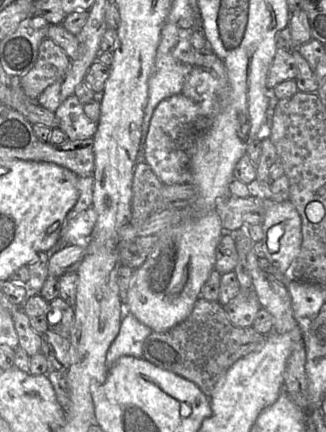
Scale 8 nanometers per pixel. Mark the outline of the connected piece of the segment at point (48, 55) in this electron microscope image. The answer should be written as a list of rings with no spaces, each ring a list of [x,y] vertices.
[[[45,38],[39,45],[38,57],[33,68],[20,77],[20,86],[26,96],[35,101],[50,85],[68,71],[71,60],[53,40]]]

